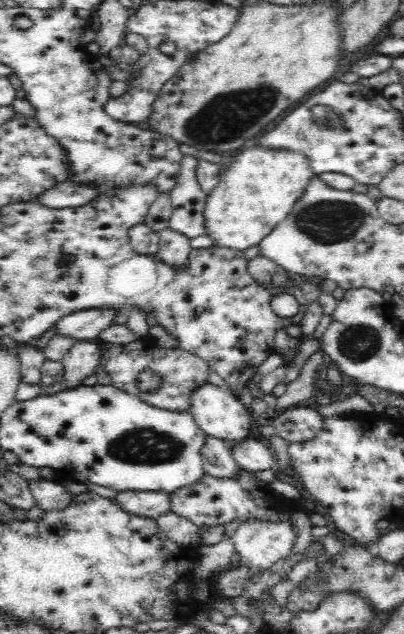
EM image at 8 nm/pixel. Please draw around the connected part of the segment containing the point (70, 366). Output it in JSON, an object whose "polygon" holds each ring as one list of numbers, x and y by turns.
{"polygon":[[76,341,62,357,63,379,66,389,75,389,82,385,82,379,95,374,95,368,101,362,102,351,96,341]]}

